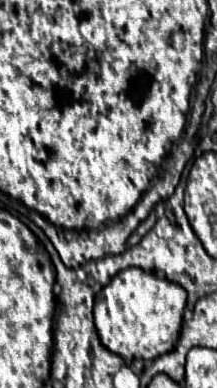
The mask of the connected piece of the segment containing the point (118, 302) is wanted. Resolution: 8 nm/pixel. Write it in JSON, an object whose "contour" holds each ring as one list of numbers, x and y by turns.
{"contour":[[126,268,96,294,94,324,102,346,126,362,134,358,154,360,178,346,184,306,186,290,180,284,156,278,140,268]]}

